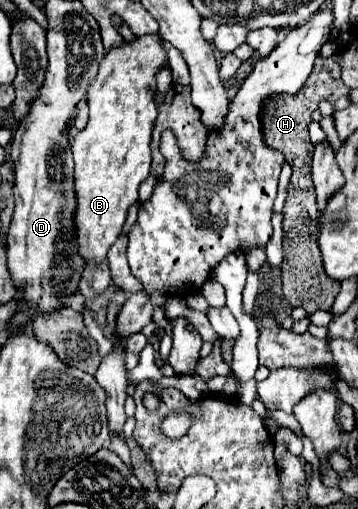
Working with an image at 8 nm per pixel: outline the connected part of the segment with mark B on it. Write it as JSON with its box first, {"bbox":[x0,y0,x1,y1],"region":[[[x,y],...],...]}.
{"bbox":[71,36,167,264],"region":[[[141,36],[135,42],[127,42],[121,48],[113,48],[105,54],[99,64],[99,74],[89,86],[89,122],[87,126],[71,138],[71,152],[75,158],[75,242],[77,252],[85,262],[103,264],[109,246],[119,238],[127,210],[137,202],[137,188],[149,176],[151,166],[151,130],[157,118],[157,108],[153,104],[155,90],[155,72],[167,64],[167,56],[159,44],[159,36]]]}

